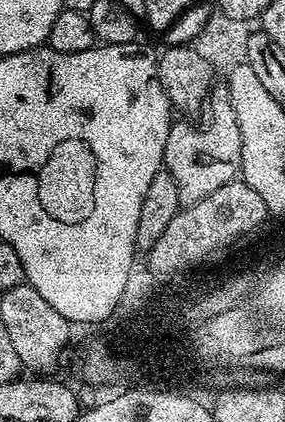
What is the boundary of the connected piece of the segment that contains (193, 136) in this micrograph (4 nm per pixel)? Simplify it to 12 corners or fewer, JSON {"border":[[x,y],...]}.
{"border":[[227,86],[201,127],[176,121],[163,170],[181,207],[241,174],[242,133]]}

